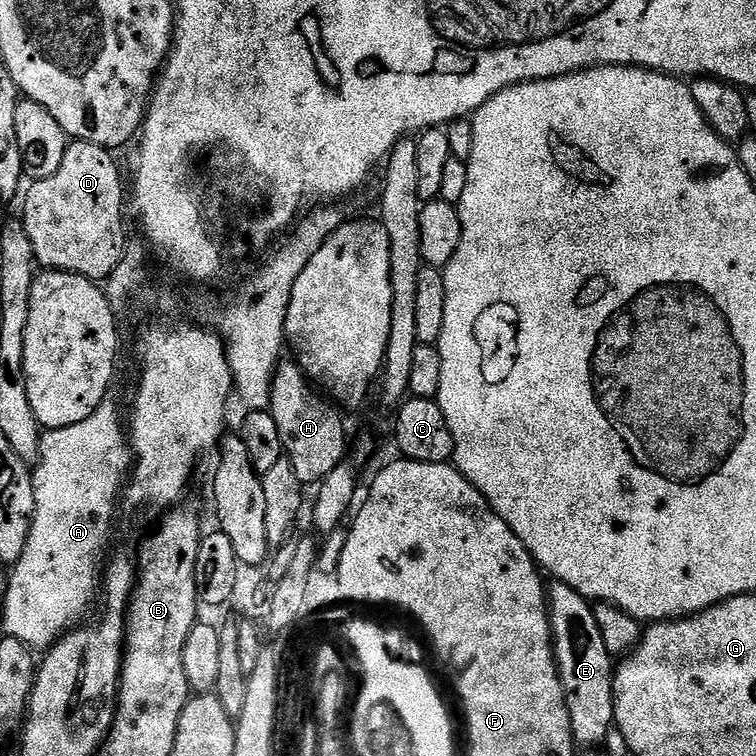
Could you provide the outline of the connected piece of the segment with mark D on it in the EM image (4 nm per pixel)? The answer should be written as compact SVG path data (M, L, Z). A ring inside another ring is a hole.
M72 140L66 150L66 158L62 158L62 166L58 170L58 174L50 174L50 178L42 178L41 180L31 181L27 185L24 196L24 213L22 219L24 229L30 238L30 244L34 246L34 254L36 255L37 265L41 269L51 270L54 272L73 272L79 276L85 276L87 280L95 280L104 282L111 277L112 272L122 262L126 251L126 243L124 244L124 204L126 208L126 180L120 177L120 168L116 165L116 160L109 149L98 146L94 142L86 142L85 140Z

